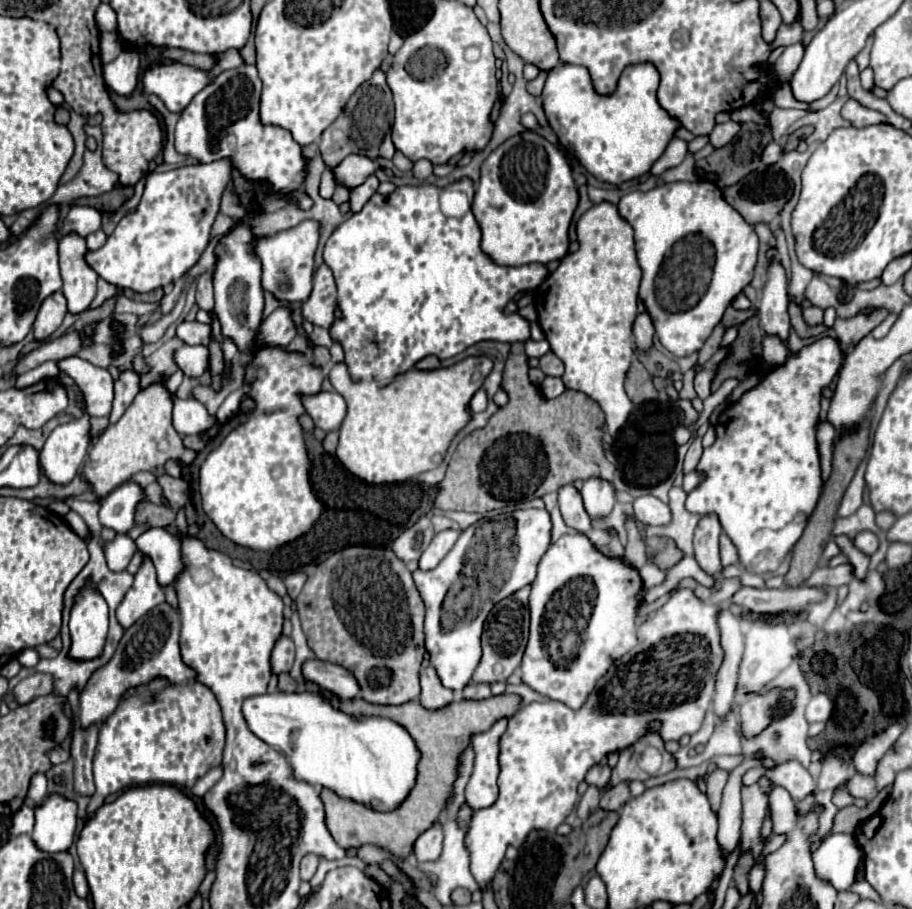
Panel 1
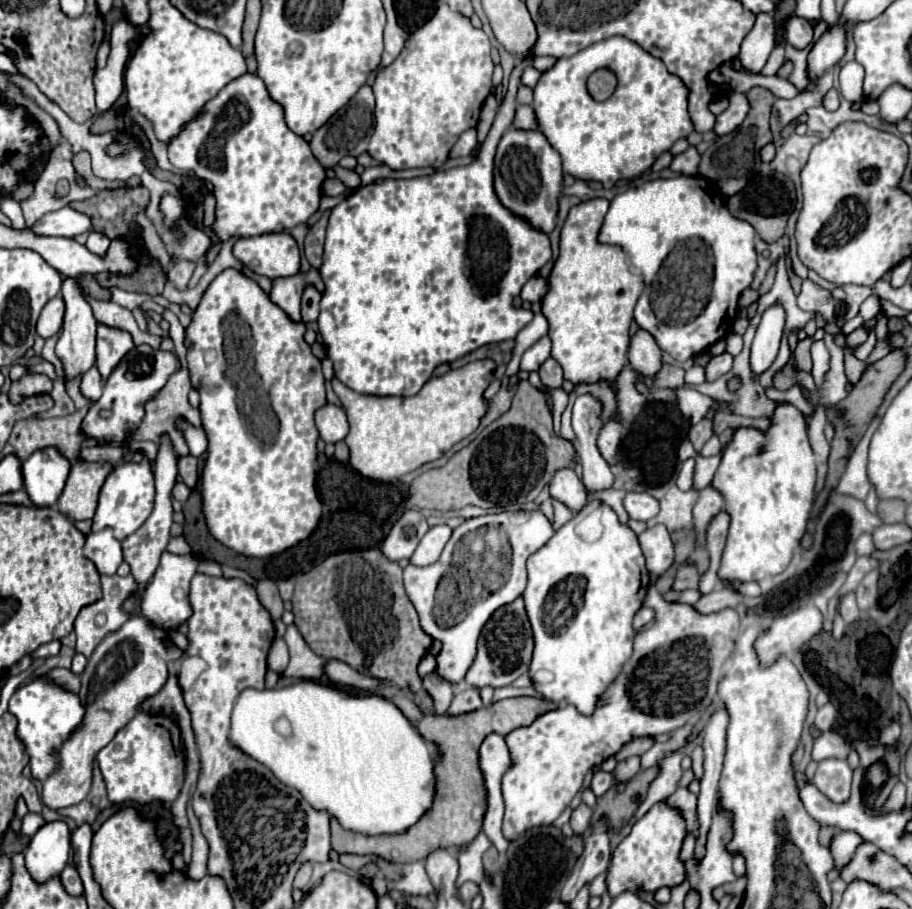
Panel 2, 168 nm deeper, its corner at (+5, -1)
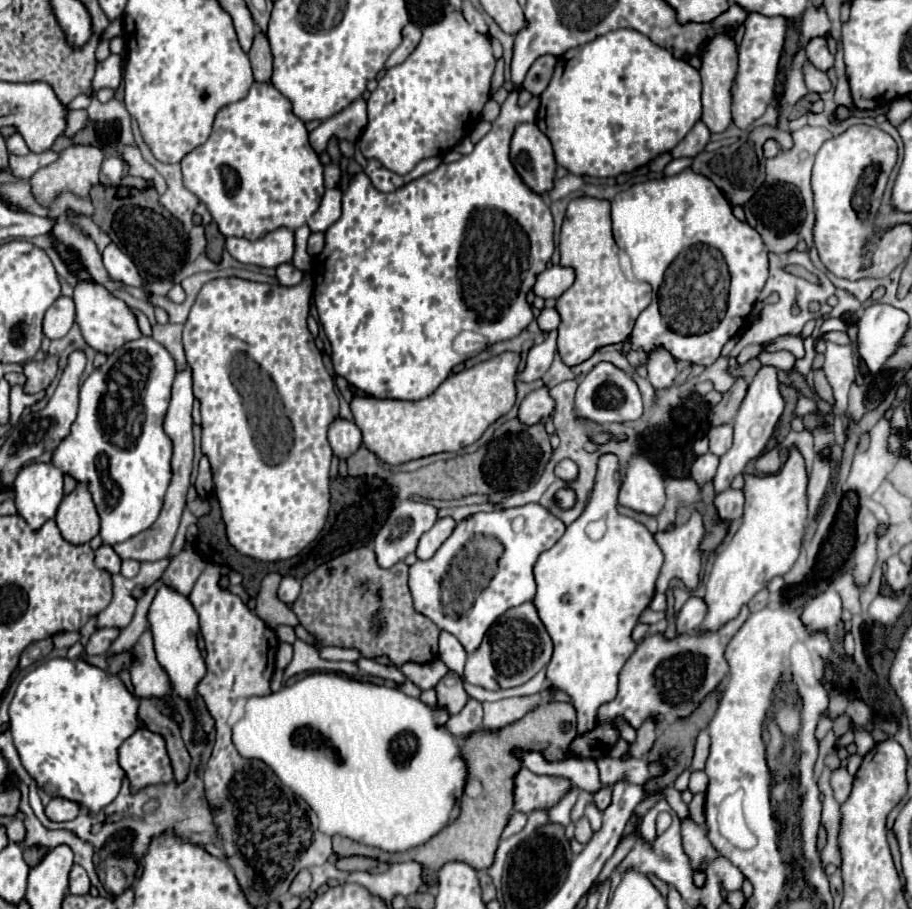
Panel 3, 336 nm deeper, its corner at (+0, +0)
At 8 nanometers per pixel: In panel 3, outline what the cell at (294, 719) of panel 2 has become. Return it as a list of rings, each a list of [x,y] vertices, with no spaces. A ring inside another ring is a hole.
[[[315,672],[309,674],[301,680],[297,680],[291,686],[283,686],[279,692],[271,692],[267,696],[251,696],[245,704],[245,718],[239,720],[233,726],[233,744],[237,748],[237,752],[243,758],[255,758],[255,760],[263,760],[275,774],[277,778],[281,778],[281,782],[285,782],[285,786],[289,786],[297,796],[305,798],[305,802],[309,802],[309,806],[315,810],[315,814],[319,816],[319,830],[335,836],[341,834],[345,838],[351,838],[355,842],[367,844],[367,846],[377,846],[385,852],[401,852],[401,850],[409,850],[413,846],[419,846],[423,842],[427,842],[433,834],[437,834],[451,818],[451,810],[455,806],[455,802],[461,798],[463,792],[463,784],[465,784],[465,762],[461,758],[461,748],[455,742],[455,738],[443,728],[443,724],[447,722],[449,714],[441,708],[427,708],[421,700],[409,698],[403,692],[395,690],[395,688],[387,688],[387,686],[375,686],[371,682],[357,682],[351,678],[343,678],[337,674],[325,674],[325,672]]]

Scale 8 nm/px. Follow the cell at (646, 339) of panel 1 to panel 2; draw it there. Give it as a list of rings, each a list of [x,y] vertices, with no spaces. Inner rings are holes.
[[[638,329],[630,341],[628,361],[634,371],[644,377],[654,377],[662,369],[662,351],[648,331]]]

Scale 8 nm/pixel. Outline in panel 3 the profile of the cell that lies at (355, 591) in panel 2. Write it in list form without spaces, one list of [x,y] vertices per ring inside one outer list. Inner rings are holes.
[[[369,546],[345,552],[307,574],[301,582],[303,590],[293,602],[293,612],[305,630],[315,636],[315,648],[341,646],[355,648],[365,658],[393,656],[395,664],[415,662],[427,664],[437,658],[439,628],[413,608],[407,586],[405,562],[391,568],[381,568]]]

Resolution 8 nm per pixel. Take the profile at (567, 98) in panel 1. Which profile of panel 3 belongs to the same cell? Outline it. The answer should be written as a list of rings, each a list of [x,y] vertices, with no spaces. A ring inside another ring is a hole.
[[[629,28],[607,32],[607,34],[599,36],[599,38],[595,38],[593,42],[589,42],[585,46],[577,46],[573,50],[567,50],[563,56],[559,56],[553,78],[551,78],[549,86],[545,88],[545,92],[541,94],[541,106],[539,106],[539,112],[537,112],[537,126],[551,140],[557,164],[567,168],[571,174],[595,176],[595,178],[615,178],[619,174],[633,172],[633,170],[649,164],[659,154],[671,152],[699,120],[701,120],[701,76],[699,76],[699,72],[691,64],[687,64],[683,60],[675,60],[669,54],[669,50],[659,48],[647,36],[643,36],[641,32],[629,30]]]

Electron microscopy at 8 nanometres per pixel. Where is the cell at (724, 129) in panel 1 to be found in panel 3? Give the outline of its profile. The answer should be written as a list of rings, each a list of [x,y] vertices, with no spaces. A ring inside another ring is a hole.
[[[751,12],[745,20],[745,36],[739,48],[739,70],[737,70],[737,86],[733,90],[733,124],[741,130],[747,130],[759,116],[763,116],[767,104],[775,92],[775,78],[777,78],[777,64],[785,42],[785,24],[783,16],[763,16]]]

